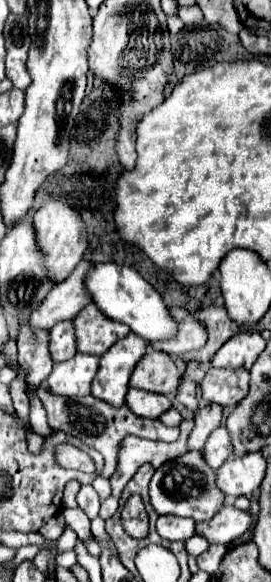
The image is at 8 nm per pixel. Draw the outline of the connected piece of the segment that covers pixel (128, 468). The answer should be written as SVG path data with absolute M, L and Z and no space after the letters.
M184 419L180 423L180 437L174 443L164 443L164 441L146 441L142 437L126 437L122 441L120 447L120 455L118 455L118 469L116 473L110 477L110 485L112 485L112 495L102 501L100 505L100 517L108 519L114 515L114 511L118 509L118 501L120 501L120 493L126 487L126 483L134 477L136 469L144 463L152 463L154 467L160 467L162 463L180 457L182 453L186 453L186 439L190 437L190 429L194 427L194 421Z

